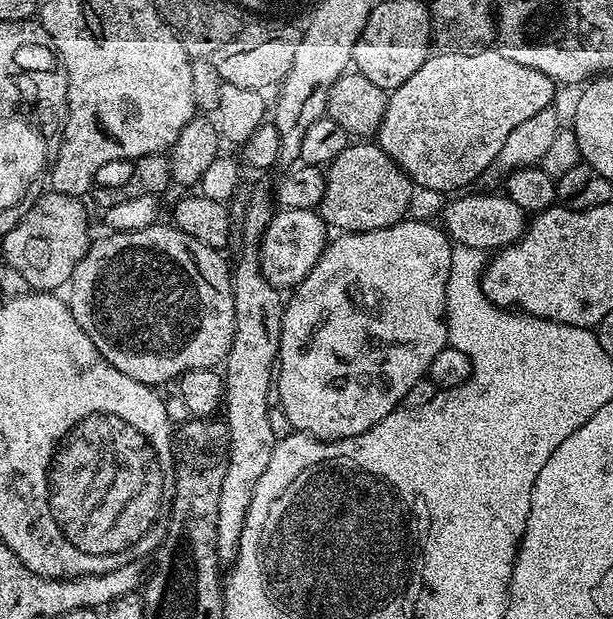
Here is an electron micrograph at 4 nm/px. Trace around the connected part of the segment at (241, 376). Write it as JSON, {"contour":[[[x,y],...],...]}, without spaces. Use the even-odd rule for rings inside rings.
{"contour":[[[265,193],[249,197],[245,220],[239,225],[241,241],[246,245],[245,254],[238,259],[237,265],[235,261],[231,269],[235,295],[235,335],[231,351],[223,362],[223,417],[225,426],[229,428],[229,458],[219,495],[219,523],[215,527],[217,559],[222,563],[232,563],[237,559],[247,507],[251,507],[251,495],[255,495],[255,487],[263,471],[267,471],[267,463],[271,463],[271,455],[279,440],[278,434],[273,434],[273,421],[269,418],[269,397],[271,401],[285,306],[282,294],[261,273],[258,257],[261,237],[267,231],[274,212],[275,205],[270,194],[269,197]]]}

